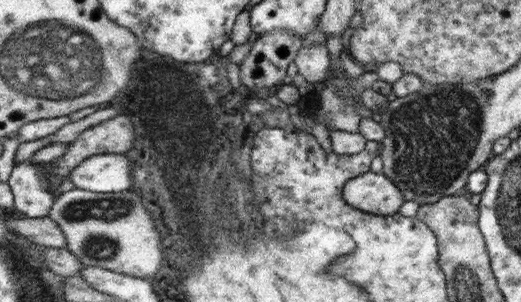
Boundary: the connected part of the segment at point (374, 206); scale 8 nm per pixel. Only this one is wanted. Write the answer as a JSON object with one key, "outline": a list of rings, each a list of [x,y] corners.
{"outline":[[[367,170],[361,176],[349,180],[343,188],[343,199],[350,207],[371,215],[397,213],[404,197],[397,191],[390,178]]]}

